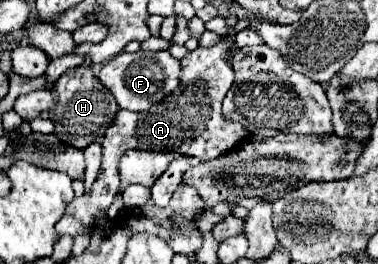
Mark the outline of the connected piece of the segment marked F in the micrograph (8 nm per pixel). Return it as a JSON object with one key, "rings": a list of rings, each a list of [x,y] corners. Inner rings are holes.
{"rings":[[[141,51],[119,53],[109,63],[105,63],[97,75],[97,79],[115,95],[119,109],[145,111],[145,109],[149,109],[149,105],[167,97],[165,93],[171,93],[173,89],[177,89],[177,81],[181,75],[181,63],[177,59],[173,59],[169,51],[157,51],[157,53],[143,55],[143,57],[141,55],[143,55]]]}

